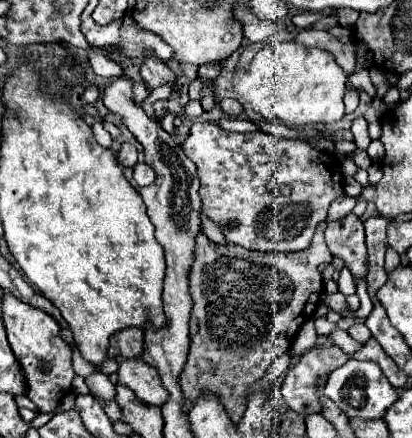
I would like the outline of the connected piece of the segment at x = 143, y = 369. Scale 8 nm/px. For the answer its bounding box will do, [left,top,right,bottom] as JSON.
[114,357,168,407]

